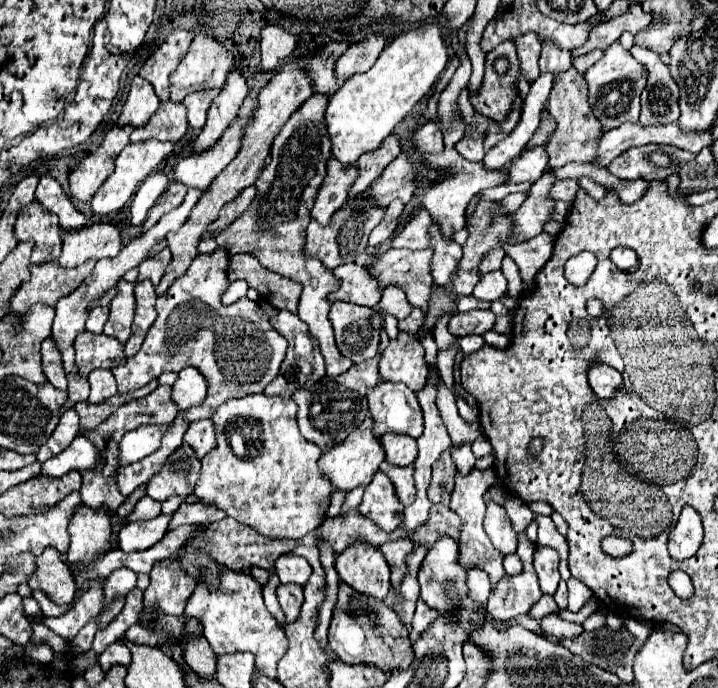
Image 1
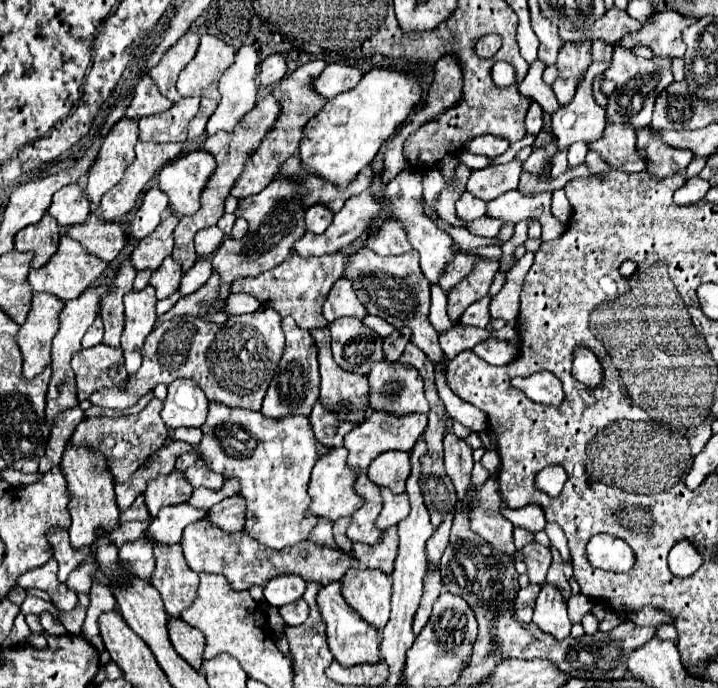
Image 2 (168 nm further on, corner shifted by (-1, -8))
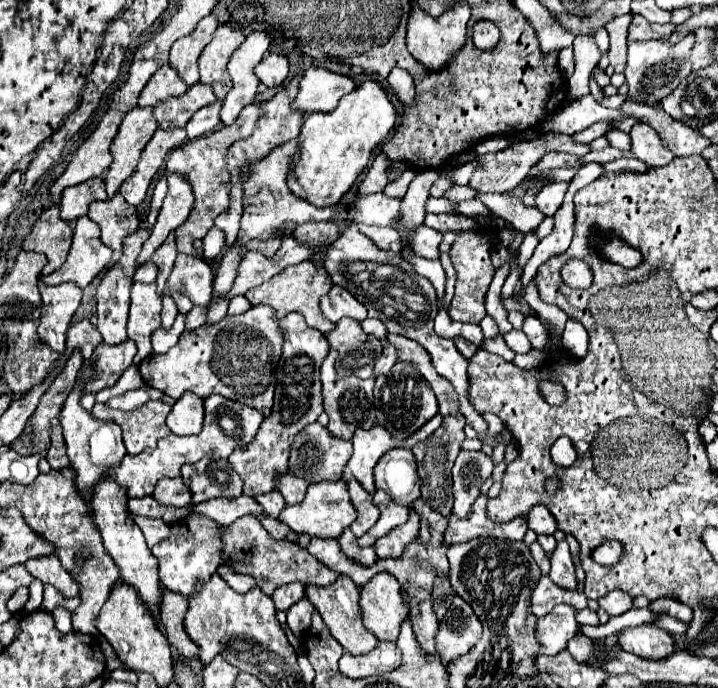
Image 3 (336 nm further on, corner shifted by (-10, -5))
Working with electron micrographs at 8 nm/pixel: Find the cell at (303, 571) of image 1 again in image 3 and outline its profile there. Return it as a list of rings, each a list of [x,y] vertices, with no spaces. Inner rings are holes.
[[[286,583],[272,593],[272,599],[274,599],[278,611],[288,611],[302,597],[304,597],[304,585],[302,583]]]

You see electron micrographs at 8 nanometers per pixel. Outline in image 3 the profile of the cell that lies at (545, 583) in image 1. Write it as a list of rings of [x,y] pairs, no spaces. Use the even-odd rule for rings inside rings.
[[[556,605],[548,615],[538,619],[536,639],[540,643],[538,655],[558,655],[566,649],[568,641],[576,635],[576,609],[570,605]]]

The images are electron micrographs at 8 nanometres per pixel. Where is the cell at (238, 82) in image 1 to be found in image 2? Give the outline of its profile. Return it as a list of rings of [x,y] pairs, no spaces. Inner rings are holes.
[[[241,46],[235,64],[223,72],[219,80],[221,102],[207,122],[207,136],[217,134],[223,128],[235,128],[235,124],[253,110],[257,100],[257,52],[253,46]]]

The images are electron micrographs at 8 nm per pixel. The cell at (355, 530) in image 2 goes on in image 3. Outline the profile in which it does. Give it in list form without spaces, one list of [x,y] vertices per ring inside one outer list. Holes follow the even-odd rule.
[[[346,477],[346,485],[348,485],[348,493],[350,493],[350,501],[358,513],[356,521],[350,525],[352,533],[356,537],[362,537],[376,521],[378,521],[378,509],[372,503],[372,495],[366,493],[366,489],[362,489],[358,485],[358,481],[354,481],[354,477]]]

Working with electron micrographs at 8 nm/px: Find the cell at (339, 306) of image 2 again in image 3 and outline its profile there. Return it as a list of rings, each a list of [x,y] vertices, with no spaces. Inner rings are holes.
[[[332,285],[330,293],[320,299],[320,309],[332,323],[340,321],[342,317],[350,317],[354,321],[366,319],[366,309],[362,309],[362,303],[358,303],[340,285]]]

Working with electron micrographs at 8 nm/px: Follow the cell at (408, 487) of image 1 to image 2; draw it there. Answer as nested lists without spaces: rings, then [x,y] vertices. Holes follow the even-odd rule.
[[[381,488],[383,496],[383,510],[377,520],[377,528],[389,528],[395,526],[399,520],[403,520],[409,514],[409,498],[407,492],[395,494],[389,488]]]

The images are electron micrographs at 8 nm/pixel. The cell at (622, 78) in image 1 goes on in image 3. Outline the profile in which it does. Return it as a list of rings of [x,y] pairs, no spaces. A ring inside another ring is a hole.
[[[690,33],[684,41],[680,43],[670,43],[670,41],[630,41],[628,43],[628,63],[624,69],[626,83],[630,87],[628,91],[628,101],[636,103],[658,103],[666,95],[670,95],[678,83],[682,83],[690,71],[690,49],[696,43],[696,35]]]

